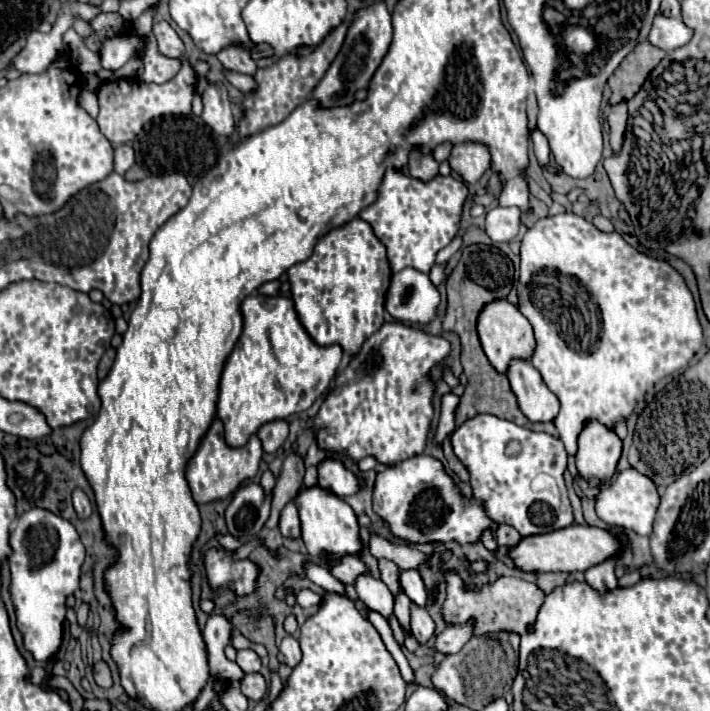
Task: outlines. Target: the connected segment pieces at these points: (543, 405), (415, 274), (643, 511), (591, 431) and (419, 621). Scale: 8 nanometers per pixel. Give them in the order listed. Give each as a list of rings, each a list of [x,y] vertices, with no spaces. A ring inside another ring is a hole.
[[[513,360],[509,364],[507,378],[519,400],[521,412],[531,422],[553,422],[559,414],[559,400],[543,382],[539,370],[525,360]]]
[[[403,268],[391,276],[385,310],[397,322],[429,324],[437,316],[439,304],[441,292],[427,274],[415,268]]]
[[[629,468],[617,476],[617,480],[611,482],[611,486],[603,488],[597,496],[597,516],[611,524],[625,530],[633,530],[641,536],[649,536],[653,530],[653,520],[659,508],[659,492],[657,486],[647,478],[645,474],[639,474],[637,470]]]
[[[597,420],[587,422],[585,430],[579,434],[579,450],[575,454],[575,462],[579,474],[591,488],[595,488],[595,478],[597,484],[611,482],[621,458],[621,450],[623,442],[613,430],[599,424]]]
[[[411,602],[409,610],[411,610],[411,632],[421,644],[425,644],[435,634],[435,624],[425,606],[417,606]]]

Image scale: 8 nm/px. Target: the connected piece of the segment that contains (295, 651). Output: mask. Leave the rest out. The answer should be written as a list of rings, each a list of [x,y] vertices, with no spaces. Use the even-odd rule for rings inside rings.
[[[285,636],[283,642],[279,644],[279,662],[285,662],[287,666],[297,666],[301,660],[301,648],[299,642],[293,636]]]

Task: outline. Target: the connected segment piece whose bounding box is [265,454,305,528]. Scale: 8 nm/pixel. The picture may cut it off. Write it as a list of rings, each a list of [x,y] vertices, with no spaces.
[[[289,454],[283,462],[283,470],[279,474],[279,480],[273,488],[273,504],[271,504],[271,516],[267,520],[267,528],[277,528],[279,514],[287,506],[287,502],[293,502],[303,488],[303,474],[305,466],[299,454]]]

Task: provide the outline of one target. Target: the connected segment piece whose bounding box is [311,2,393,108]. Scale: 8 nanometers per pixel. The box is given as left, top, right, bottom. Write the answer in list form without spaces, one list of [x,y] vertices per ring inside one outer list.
[[[383,2],[369,6],[365,10],[359,10],[353,16],[353,22],[349,26],[341,52],[337,54],[335,62],[329,66],[329,70],[323,76],[323,80],[319,82],[319,86],[315,86],[315,90],[311,92],[311,100],[317,100],[321,108],[351,106],[351,102],[355,102],[355,92],[365,90],[369,86],[375,70],[379,68],[381,60],[385,58],[389,44],[391,44],[391,34],[393,34],[391,16]]]

